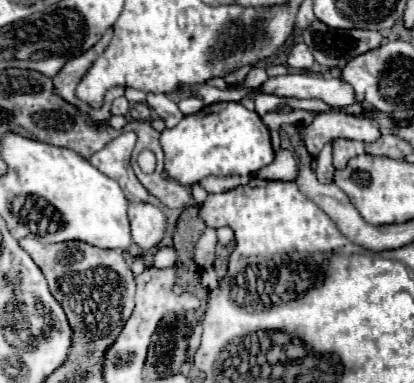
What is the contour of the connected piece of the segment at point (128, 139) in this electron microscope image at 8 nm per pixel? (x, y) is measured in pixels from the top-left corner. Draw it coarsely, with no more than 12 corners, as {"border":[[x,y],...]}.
{"border":[[124,132],[90,162],[132,200],[150,200],[134,176],[134,132]]}

